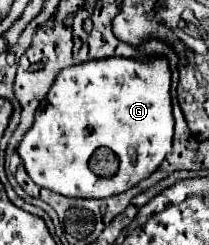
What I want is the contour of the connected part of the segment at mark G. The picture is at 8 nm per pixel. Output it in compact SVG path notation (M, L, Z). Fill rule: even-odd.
M108 57L68 67L56 77L56 83L36 113L32 129L18 147L18 155L22 157L24 167L36 185L64 197L104 199L124 193L152 175L172 149L172 133L174 117L168 61L164 57L154 57L150 61Z

